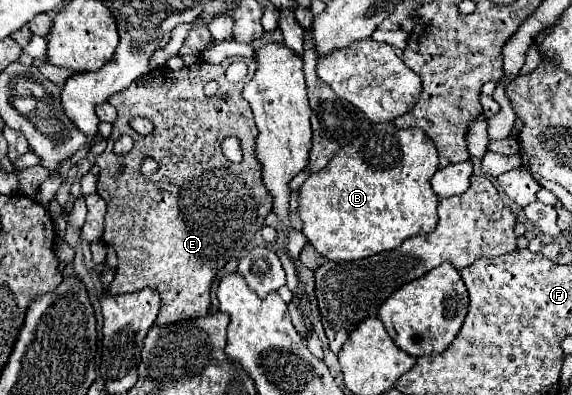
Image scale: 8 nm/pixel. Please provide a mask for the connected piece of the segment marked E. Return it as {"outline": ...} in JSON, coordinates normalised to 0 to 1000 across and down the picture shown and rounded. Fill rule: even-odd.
{"outline":[[[397,147],[383,167],[369,167],[358,157],[344,157],[334,167],[323,167],[316,177],[295,177],[295,172],[274,172],[260,187],[240,197],[222,228],[212,228],[198,238],[187,258],[205,273],[205,304],[198,309],[198,339],[187,354],[187,380],[170,400],[170,415],[177,425],[173,461],[170,461],[170,491],[187,516],[184,542],[184,587],[177,597],[180,618],[198,623],[208,653],[205,689],[194,719],[180,734],[187,749],[205,749],[219,739],[236,739],[247,729],[271,729],[281,744],[281,785],[271,810],[274,825],[292,825],[313,810],[348,805],[365,795],[369,770],[369,719],[376,709],[376,694],[404,658],[414,653],[418,638],[439,613],[449,582],[460,577],[463,552],[470,537],[477,537],[477,496],[463,476],[460,441],[456,441],[456,410],[449,410],[446,395],[446,354],[449,354],[449,319],[439,284],[439,268],[421,248],[421,228],[428,208],[404,213],[393,197],[393,177],[404,157],[421,152],[435,167],[432,208],[446,187],[446,152],[442,147]],[[362,208],[383,208],[383,233],[376,243],[358,243],[358,213]],[[390,233],[400,233],[397,253],[386,253]],[[236,294],[257,294],[267,309],[267,334],[260,344],[240,339],[226,309]],[[215,339],[226,339],[236,354],[236,370],[229,385],[205,395],[198,385],[198,365]],[[393,344],[414,344],[421,349],[425,370],[425,410],[407,415],[400,410],[386,385],[386,354]],[[253,395],[264,395],[278,410],[278,430],[267,446],[250,446],[243,435],[247,405]],[[208,420],[219,420],[219,435],[205,446]]]}

